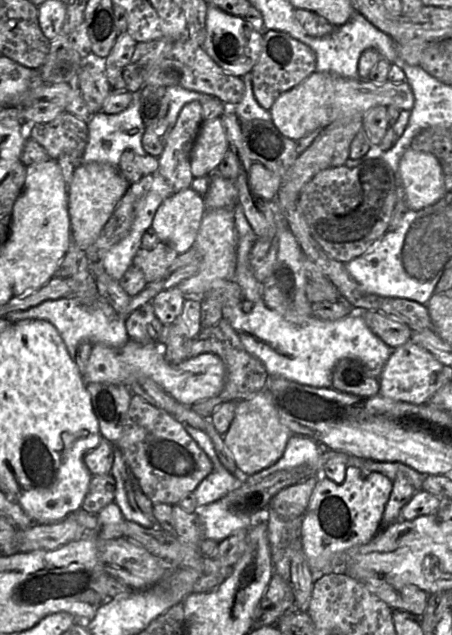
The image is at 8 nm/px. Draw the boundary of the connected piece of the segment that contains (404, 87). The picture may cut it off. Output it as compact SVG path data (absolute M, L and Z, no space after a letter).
M314 72L300 84L282 93L269 109L271 122L287 138L297 141L307 134L324 129L346 117L361 117L376 106L411 111L414 94L406 82L386 81L373 84L366 80L347 79L330 72Z

